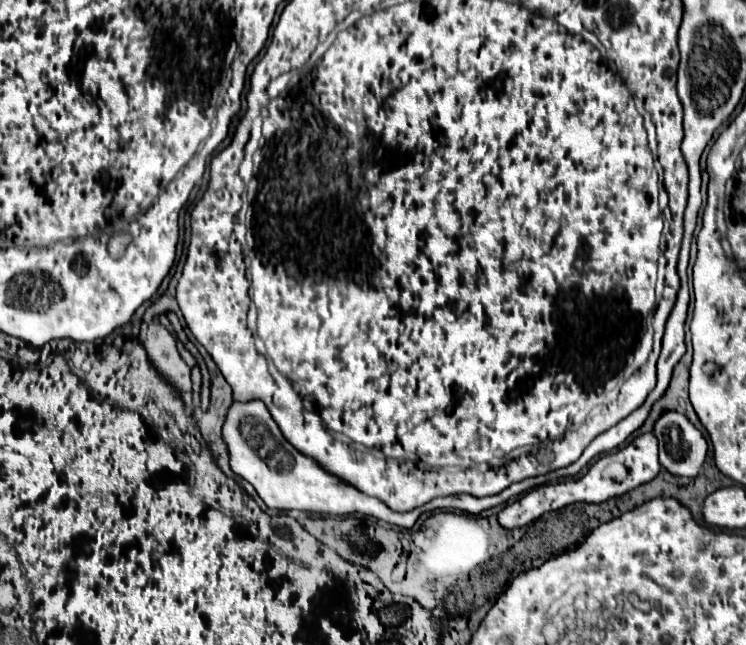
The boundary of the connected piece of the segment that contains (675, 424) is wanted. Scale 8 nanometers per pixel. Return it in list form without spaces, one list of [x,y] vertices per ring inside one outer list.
[[[664,412],[656,424],[654,434],[660,442],[660,464],[676,476],[698,476],[708,442],[702,432],[680,412]]]

